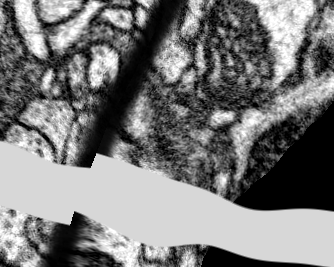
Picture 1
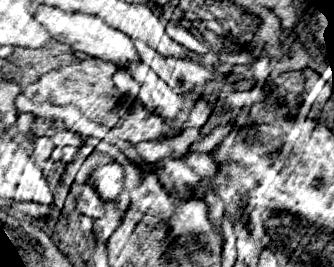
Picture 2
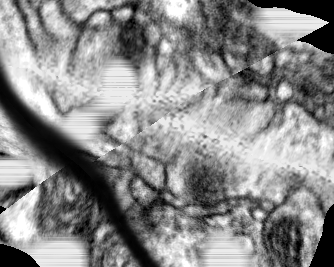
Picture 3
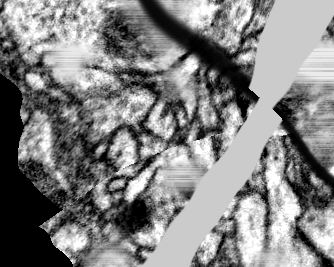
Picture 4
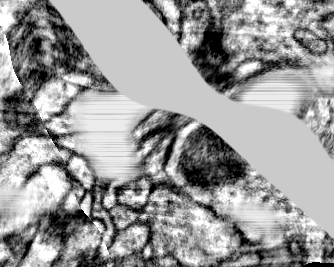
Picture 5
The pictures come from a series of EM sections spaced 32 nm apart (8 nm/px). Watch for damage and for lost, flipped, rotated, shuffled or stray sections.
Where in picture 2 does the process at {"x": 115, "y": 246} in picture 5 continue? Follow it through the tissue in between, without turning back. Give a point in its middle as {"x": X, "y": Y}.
{"x": 85, "y": 198}

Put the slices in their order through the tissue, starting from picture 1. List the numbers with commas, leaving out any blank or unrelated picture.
1, 2, 3, 4, 5

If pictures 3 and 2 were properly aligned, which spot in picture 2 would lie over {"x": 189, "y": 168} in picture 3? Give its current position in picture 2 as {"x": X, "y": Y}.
{"x": 180, "y": 230}

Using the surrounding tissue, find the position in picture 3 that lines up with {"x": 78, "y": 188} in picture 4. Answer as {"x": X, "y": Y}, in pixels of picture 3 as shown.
{"x": 221, "y": 20}

